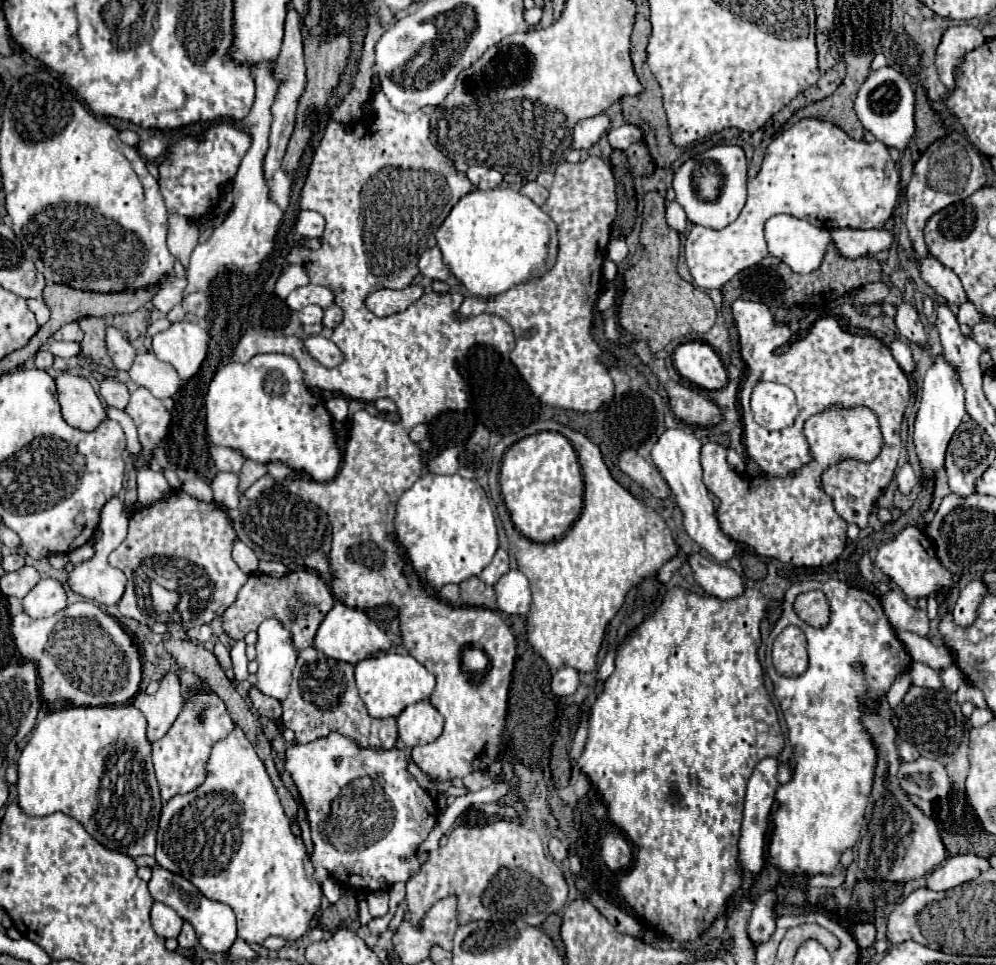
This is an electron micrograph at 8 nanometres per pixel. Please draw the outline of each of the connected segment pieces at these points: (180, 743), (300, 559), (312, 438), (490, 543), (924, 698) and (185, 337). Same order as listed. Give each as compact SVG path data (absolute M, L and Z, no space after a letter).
M198 691L188 697L184 709L180 711L174 725L168 733L152 743L152 761L158 775L162 799L168 801L174 795L184 795L198 789L206 779L206 763L214 743L228 737L228 723L224 723L224 715L228 715L222 699L212 691Z
M272 489L260 499L240 499L236 509L226 509L228 519L234 525L234 531L240 541L244 541L258 559L262 561L280 561L290 571L294 569L314 569L324 579L330 577L328 569L328 553L330 553L330 531L328 531L328 515L318 509L314 503L304 501L302 497Z
M264 353L248 363L230 361L212 377L206 393L206 433L210 443L238 449L256 463L286 463L314 481L336 477L342 453L326 405L306 387L298 361L284 353Z
M426 471L408 491L400 495L396 503L394 531L398 541L406 549L414 573L434 590L448 583L462 583L474 575L480 575L480 571L490 565L490 559L498 549L496 521L486 491L480 487L478 481L464 479L460 475L434 475Z
M910 685L910 691L904 695L904 699L898 707L898 719L900 719L898 735L902 741L914 743L922 757L940 761L946 767L952 781L966 779L970 725L968 725L966 717L962 715L960 705L956 703L956 699L950 693Z
M174 323L168 331L154 335L154 355L170 363L182 381L188 381L202 365L208 351L208 331L198 323Z

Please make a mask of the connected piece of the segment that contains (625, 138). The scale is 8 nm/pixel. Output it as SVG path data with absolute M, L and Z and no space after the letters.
M624 123L622 127L616 127L616 129L610 129L608 131L610 145L614 149L622 149L622 151L626 151L632 143L642 141L642 137L644 137L642 129L636 127L636 125L630 125L630 123Z

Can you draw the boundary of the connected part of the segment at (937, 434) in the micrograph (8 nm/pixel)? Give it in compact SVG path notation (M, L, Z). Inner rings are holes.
M938 355L938 357L934 357L932 367L928 369L928 373L924 377L920 409L918 409L916 425L914 425L914 443L916 443L918 457L922 461L924 479L934 477L936 471L940 467L944 467L944 453L946 453L948 441L952 439L954 431L962 423L964 415L966 415L966 403L964 403L964 387L960 383L960 375L946 361L944 355Z

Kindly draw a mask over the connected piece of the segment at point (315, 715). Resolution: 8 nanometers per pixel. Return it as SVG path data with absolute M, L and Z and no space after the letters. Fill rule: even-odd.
M314 647L298 651L298 661L292 675L292 689L282 701L282 723L286 729L296 733L298 743L310 743L314 739L326 737L330 731L336 731L352 739L358 747L364 749L392 749L398 741L396 719L374 719L368 715L356 683L354 683L354 665L342 663L326 657Z

